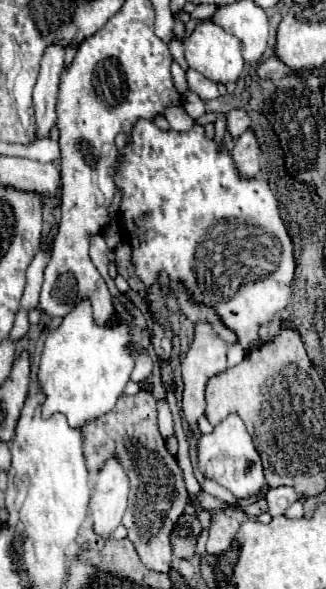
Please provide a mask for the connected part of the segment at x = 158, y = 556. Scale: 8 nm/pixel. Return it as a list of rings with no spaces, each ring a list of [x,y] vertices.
[[[139,390],[135,396],[121,396],[115,408],[83,426],[85,458],[91,472],[99,472],[109,458],[117,458],[129,478],[129,506],[123,516],[127,538],[133,542],[143,564],[155,572],[169,572],[171,568],[171,544],[169,536],[189,504],[183,472],[177,460],[167,452],[165,440],[157,428],[155,398],[147,390]]]

